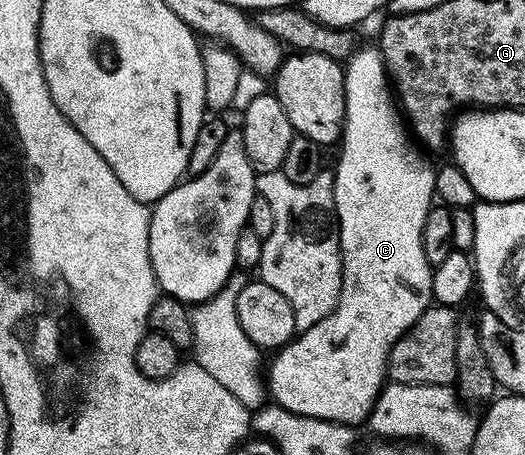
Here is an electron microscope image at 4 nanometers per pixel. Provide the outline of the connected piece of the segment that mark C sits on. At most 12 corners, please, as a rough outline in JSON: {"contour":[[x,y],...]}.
{"contour":[[377,47],[344,71],[340,298],[268,396],[358,426],[432,304],[435,169]]}

